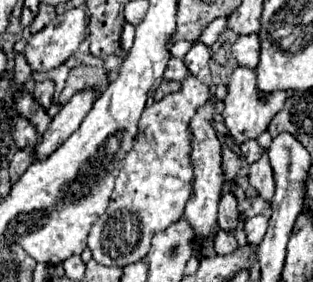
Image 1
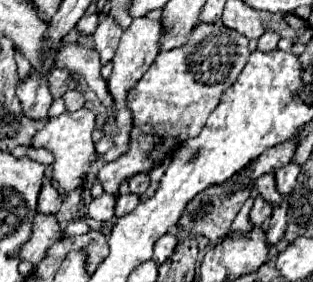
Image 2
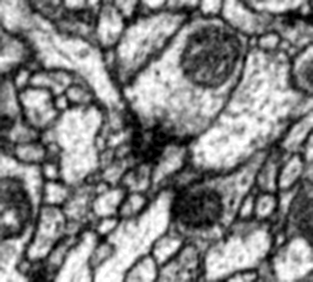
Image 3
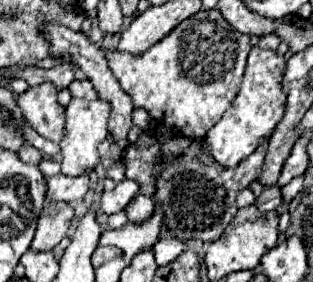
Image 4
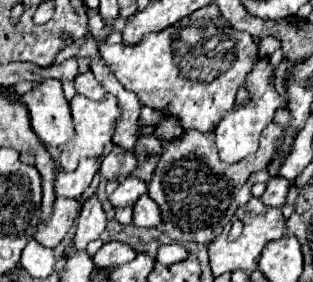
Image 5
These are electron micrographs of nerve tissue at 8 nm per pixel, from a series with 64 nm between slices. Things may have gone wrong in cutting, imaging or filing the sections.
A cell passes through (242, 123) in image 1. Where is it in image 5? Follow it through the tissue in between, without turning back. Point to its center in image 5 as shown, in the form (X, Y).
(94, 121)

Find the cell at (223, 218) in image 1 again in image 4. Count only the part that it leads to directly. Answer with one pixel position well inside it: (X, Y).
(111, 17)

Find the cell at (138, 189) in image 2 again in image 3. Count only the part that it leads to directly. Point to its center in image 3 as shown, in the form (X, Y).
(138, 181)

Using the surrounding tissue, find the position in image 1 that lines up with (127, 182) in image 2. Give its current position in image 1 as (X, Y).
(174, 94)

